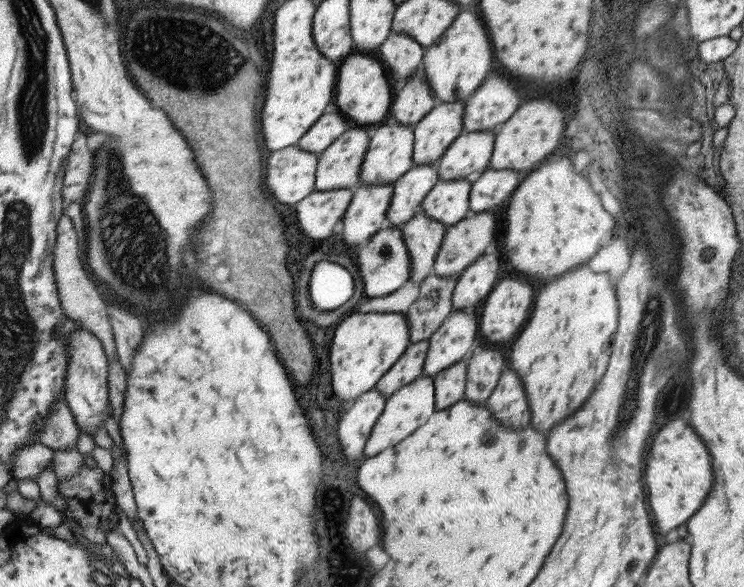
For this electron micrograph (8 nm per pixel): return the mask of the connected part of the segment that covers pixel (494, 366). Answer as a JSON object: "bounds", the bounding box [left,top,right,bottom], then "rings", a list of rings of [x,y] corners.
{"bounds":[463,343,505,405],"rings":[[[476,343],[466,357],[466,382],[463,398],[475,405],[486,404],[505,368],[503,356],[495,344]]]}

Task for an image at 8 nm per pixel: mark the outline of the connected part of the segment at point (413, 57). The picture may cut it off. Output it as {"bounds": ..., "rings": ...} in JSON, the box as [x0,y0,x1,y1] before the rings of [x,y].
{"bounds":[374,31,422,88],"rings":[[[390,31],[374,54],[385,67],[392,86],[397,88],[421,67],[422,52],[422,46],[407,33]]]}

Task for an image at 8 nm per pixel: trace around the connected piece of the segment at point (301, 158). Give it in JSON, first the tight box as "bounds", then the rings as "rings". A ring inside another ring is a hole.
{"bounds":[265,144,318,204],"rings":[[[297,144],[271,151],[265,162],[265,186],[283,204],[295,204],[315,191],[315,170],[318,154],[305,152]]]}

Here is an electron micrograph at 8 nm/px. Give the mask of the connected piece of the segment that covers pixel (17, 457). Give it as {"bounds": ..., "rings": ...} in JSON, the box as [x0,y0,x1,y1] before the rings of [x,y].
{"bounds":[12,442,53,480],"rings":[[[36,442],[29,446],[21,446],[13,452],[12,478],[16,480],[37,478],[46,467],[53,467],[52,449]]]}

